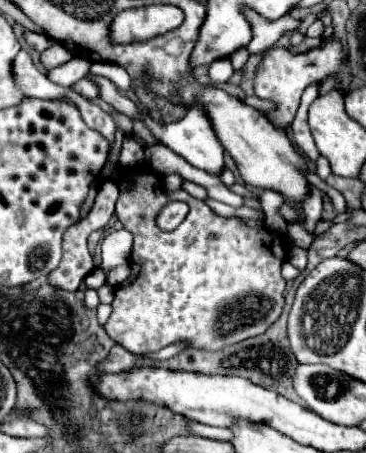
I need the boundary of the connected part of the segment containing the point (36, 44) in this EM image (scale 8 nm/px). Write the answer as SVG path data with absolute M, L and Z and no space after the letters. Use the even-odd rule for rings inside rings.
M24 29L24 39L26 39L26 43L28 43L34 51L38 51L38 53L42 53L42 51L46 51L48 47L52 47L52 45L58 43L58 41L50 39L48 35L44 35L44 33L32 33L32 31L28 31L28 29Z

